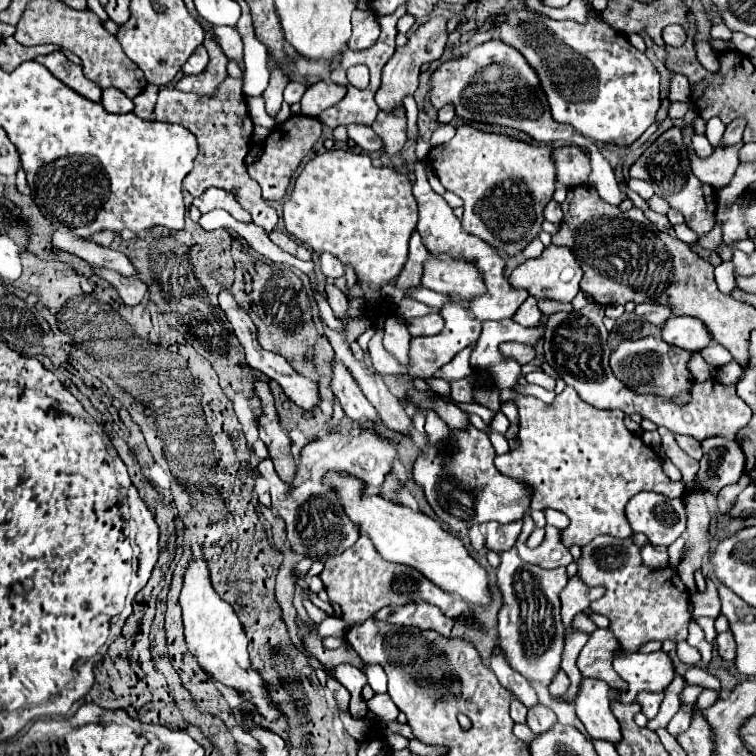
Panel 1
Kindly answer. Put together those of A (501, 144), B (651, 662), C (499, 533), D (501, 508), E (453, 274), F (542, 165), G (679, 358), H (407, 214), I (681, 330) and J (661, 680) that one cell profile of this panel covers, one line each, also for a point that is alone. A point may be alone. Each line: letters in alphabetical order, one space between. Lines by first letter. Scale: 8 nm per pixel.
A F
B J
C
D
E
G
H
I

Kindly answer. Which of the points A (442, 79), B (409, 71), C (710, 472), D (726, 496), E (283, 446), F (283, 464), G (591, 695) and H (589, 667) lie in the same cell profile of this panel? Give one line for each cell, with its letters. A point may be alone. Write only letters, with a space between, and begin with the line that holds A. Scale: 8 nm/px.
A
B
C
D
E F
G
H

